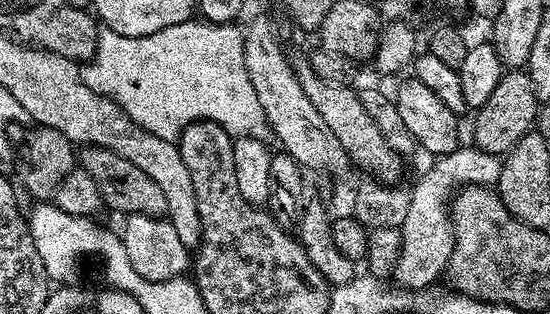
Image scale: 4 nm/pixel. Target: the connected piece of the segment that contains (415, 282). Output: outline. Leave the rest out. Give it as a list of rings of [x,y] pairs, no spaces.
[[[460,145],[452,153],[437,156],[431,163],[434,164],[423,173],[422,180],[410,191],[408,217],[404,217],[404,225],[400,229],[400,257],[392,276],[399,288],[415,293],[421,293],[425,287],[432,286],[437,279],[441,280],[452,257],[454,225],[450,222],[448,204],[455,190],[454,183],[490,187],[497,184],[502,168],[499,156],[484,153],[473,145]]]

